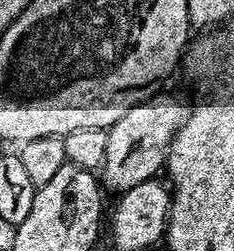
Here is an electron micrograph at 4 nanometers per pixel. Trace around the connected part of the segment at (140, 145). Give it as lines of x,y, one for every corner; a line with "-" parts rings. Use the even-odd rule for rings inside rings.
165,93
128,109
128,113
124,113
124,117
120,117
120,121
106,131
106,148
100,168
101,186
107,192
121,193
132,189
132,185
155,178
163,170
170,141
186,120
187,114
187,104

